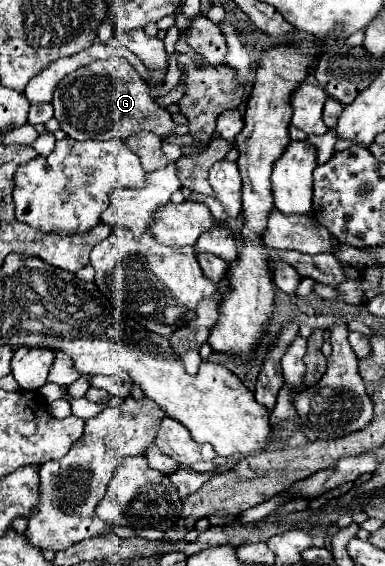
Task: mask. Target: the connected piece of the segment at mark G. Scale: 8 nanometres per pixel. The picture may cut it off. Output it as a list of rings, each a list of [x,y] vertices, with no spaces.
[[[120,56],[82,66],[60,80],[54,90],[54,116],[66,136],[74,140],[126,140],[138,132],[154,132],[160,138],[174,136],[174,120],[150,96],[150,86]]]

